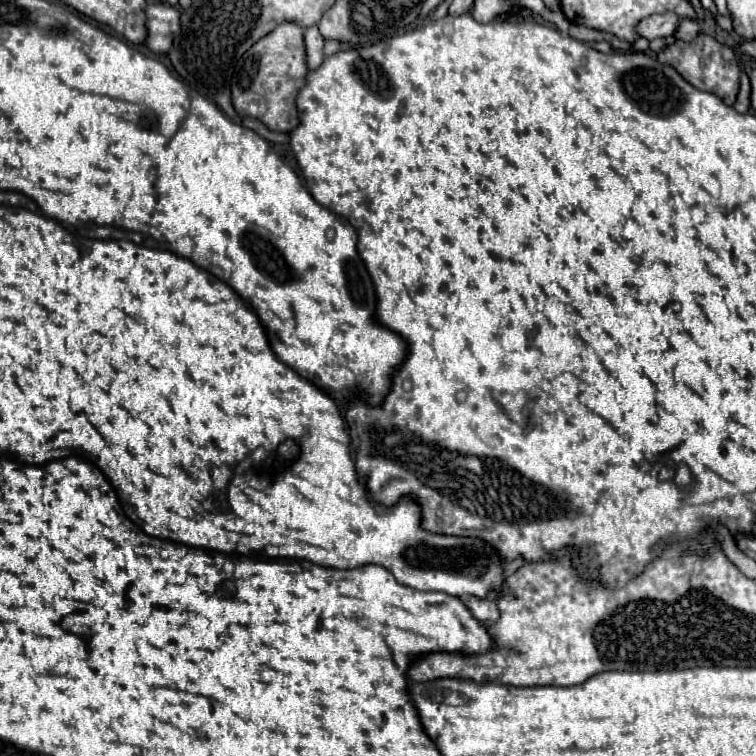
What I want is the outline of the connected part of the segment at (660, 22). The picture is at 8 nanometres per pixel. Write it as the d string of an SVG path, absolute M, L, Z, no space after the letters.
M655 13L655 15L649 15L645 17L639 25L637 25L637 31L641 37L645 39L657 39L657 37L665 37L665 35L673 35L675 29L677 29L677 23L679 23L679 17L675 13Z

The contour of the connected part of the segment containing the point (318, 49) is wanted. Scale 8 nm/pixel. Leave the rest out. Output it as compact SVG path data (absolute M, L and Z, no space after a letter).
M311 25L309 29L305 29L303 41L305 41L307 67L309 69L317 69L323 63L323 59L325 59L325 53L323 53L323 37L321 37L317 25Z

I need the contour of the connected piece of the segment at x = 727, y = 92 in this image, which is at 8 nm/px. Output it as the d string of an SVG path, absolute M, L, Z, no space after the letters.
M699 33L691 41L675 41L671 47L667 47L663 53L657 55L657 59L665 65L671 65L679 71L679 75L689 81L693 87L701 91L709 91L717 97L721 97L727 105L733 105L739 93L739 65L733 49L727 45L715 41L711 35Z

